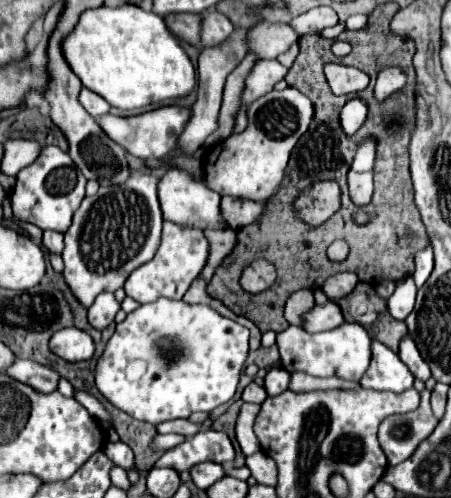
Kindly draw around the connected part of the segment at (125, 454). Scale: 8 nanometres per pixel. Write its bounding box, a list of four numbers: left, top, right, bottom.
[104,442,138,480]

